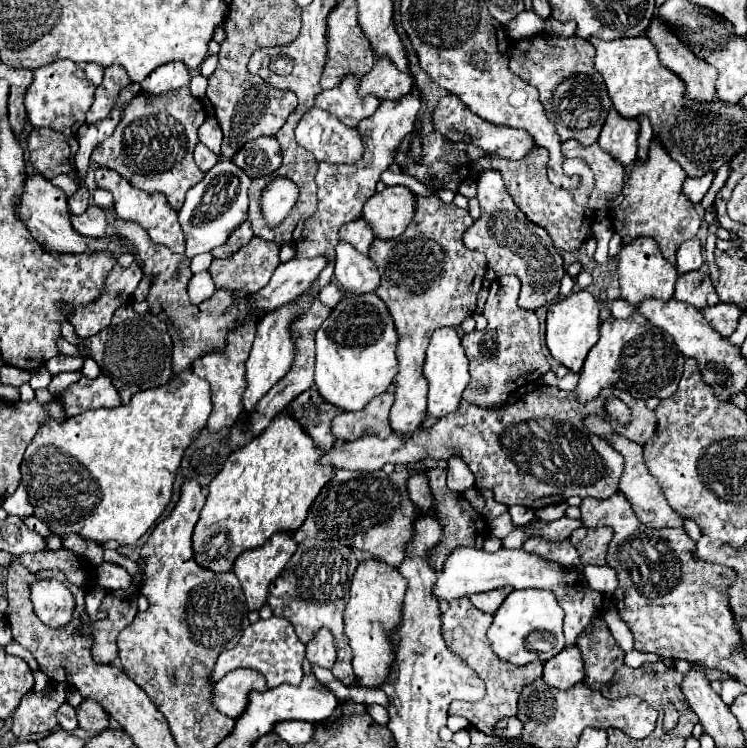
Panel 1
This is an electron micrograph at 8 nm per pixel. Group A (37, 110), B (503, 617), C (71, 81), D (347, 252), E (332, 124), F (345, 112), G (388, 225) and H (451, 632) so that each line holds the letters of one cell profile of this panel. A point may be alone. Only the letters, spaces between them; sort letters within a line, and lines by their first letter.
A C
B
D
E
F
G
H

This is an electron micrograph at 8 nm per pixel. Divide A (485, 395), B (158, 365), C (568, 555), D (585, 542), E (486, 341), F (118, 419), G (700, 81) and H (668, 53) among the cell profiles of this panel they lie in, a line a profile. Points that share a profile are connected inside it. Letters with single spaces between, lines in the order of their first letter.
A E
B
C
D
F
G H

